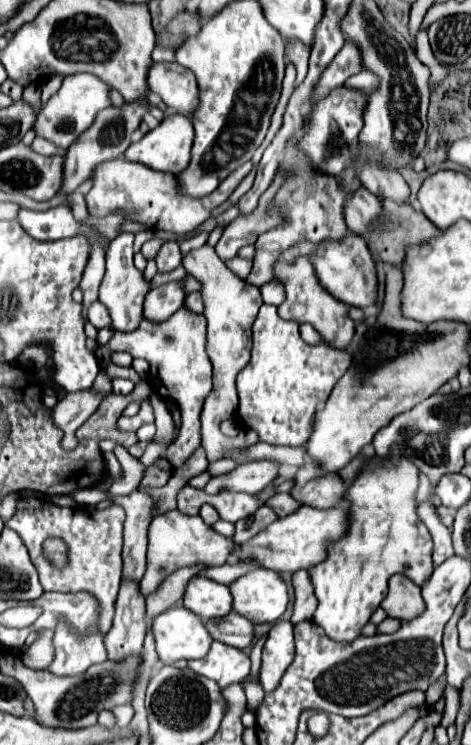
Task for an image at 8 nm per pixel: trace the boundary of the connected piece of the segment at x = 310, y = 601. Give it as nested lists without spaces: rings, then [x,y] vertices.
[[[307,569],[293,573],[293,587],[295,587],[295,603],[293,603],[291,623],[311,619],[313,613],[315,613],[317,599],[315,599],[313,583],[311,583],[311,577],[309,577]]]

